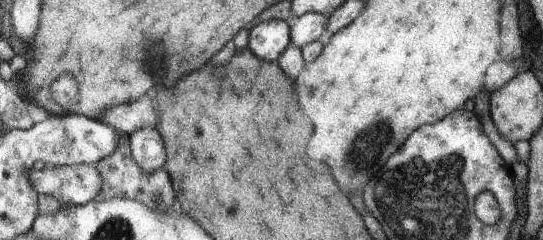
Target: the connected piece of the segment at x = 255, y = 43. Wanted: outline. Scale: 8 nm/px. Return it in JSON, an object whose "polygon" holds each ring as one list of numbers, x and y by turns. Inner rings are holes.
{"polygon":[[282,19,263,20,248,32,248,48,268,62,276,61,292,42,290,23]]}

